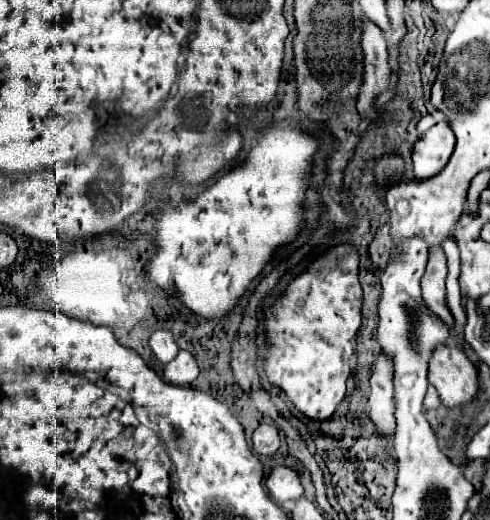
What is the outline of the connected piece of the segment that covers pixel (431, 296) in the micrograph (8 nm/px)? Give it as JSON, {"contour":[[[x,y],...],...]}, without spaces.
{"contour":[[[438,248],[438,252],[430,252],[426,274],[422,278],[422,296],[426,304],[430,304],[430,310],[438,312],[438,316],[442,316],[442,320],[446,320],[446,324],[452,328],[454,320],[446,306],[446,274],[446,256],[444,250]]]}

